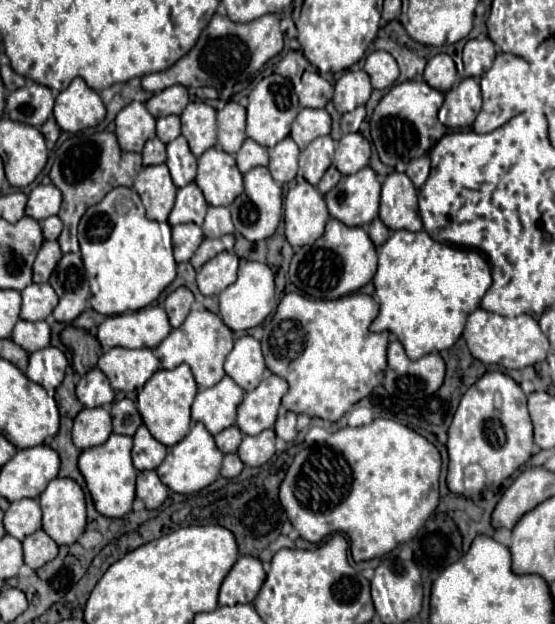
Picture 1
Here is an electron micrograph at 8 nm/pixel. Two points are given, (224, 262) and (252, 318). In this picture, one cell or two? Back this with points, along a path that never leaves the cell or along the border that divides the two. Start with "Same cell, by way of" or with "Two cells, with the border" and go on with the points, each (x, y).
Two cells, with the border (218, 296), (219, 293), (221, 293), (221, 291), (224, 291), (227, 287), (229, 287), (229, 285), (232, 285), (237, 280), (238, 266), (241, 259)

